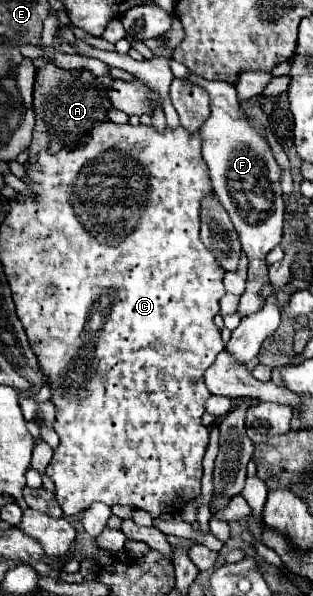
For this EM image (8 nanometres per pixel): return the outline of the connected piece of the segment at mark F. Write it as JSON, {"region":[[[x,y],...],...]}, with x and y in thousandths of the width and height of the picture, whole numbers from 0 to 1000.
{"region":[[[604,122],[617,139],[655,148],[674,164],[674,195],[636,215],[649,232],[649,268],[668,279],[668,295],[693,332],[725,352],[776,413],[776,423],[796,433],[796,470],[789,487],[770,497],[764,523],[796,530],[840,513],[834,483],[853,480],[853,443],[847,430],[898,406],[904,376],[911,376],[911,339],[898,322],[898,279],[885,275],[859,238],[827,225],[815,208],[783,195],[757,164],[751,144],[712,136],[655,134]]]}

